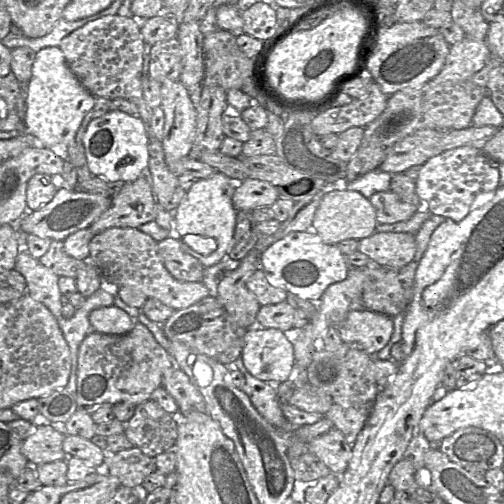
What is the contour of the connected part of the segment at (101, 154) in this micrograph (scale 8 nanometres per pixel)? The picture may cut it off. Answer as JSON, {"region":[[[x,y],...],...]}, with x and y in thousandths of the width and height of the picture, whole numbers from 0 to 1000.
{"region":[[[236,218],[216,220],[183,238],[167,264],[165,288],[173,327],[185,349],[218,359],[260,361],[274,355],[296,323],[296,274],[274,230]]]}

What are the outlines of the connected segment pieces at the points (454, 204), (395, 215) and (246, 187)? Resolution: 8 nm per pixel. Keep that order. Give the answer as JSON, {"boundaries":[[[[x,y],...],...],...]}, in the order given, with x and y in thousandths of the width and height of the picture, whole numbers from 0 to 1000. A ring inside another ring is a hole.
{"boundaries":[[[[911,292],[849,315],[823,359],[825,383],[855,425],[913,438],[966,387],[992,369],[992,341],[958,298]]],[[[776,379],[746,381],[732,391],[750,444],[780,444],[813,435],[827,419],[823,407],[800,401]]],[[[488,353],[466,365],[460,403],[468,417],[502,419],[522,409],[536,411],[556,393],[550,375],[530,359]]]]}

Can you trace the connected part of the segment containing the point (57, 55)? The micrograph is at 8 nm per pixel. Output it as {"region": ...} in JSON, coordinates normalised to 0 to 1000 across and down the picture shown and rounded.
{"region":[[[117,91],[89,93],[71,103],[58,161],[46,169],[50,183],[50,260],[67,268],[87,292],[113,286],[151,288],[149,270],[167,236],[183,218],[190,192],[177,185],[135,133]]]}

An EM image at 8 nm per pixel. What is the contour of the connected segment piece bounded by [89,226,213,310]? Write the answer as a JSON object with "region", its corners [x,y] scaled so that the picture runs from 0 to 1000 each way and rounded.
{"region":[[[220,450],[192,462],[177,484],[177,514],[222,569],[256,569],[357,615],[421,585],[419,562],[363,560],[347,554],[323,524],[313,480],[270,450]]]}

